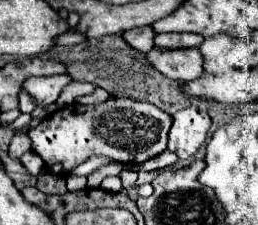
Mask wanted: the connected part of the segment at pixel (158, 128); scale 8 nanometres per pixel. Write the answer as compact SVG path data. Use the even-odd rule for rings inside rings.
M111 96L101 104L69 104L55 110L39 126L29 130L29 138L33 140L33 152L41 156L49 174L65 178L75 166L95 154L109 156L121 164L143 164L155 158L167 148L171 122L169 114L149 102Z

